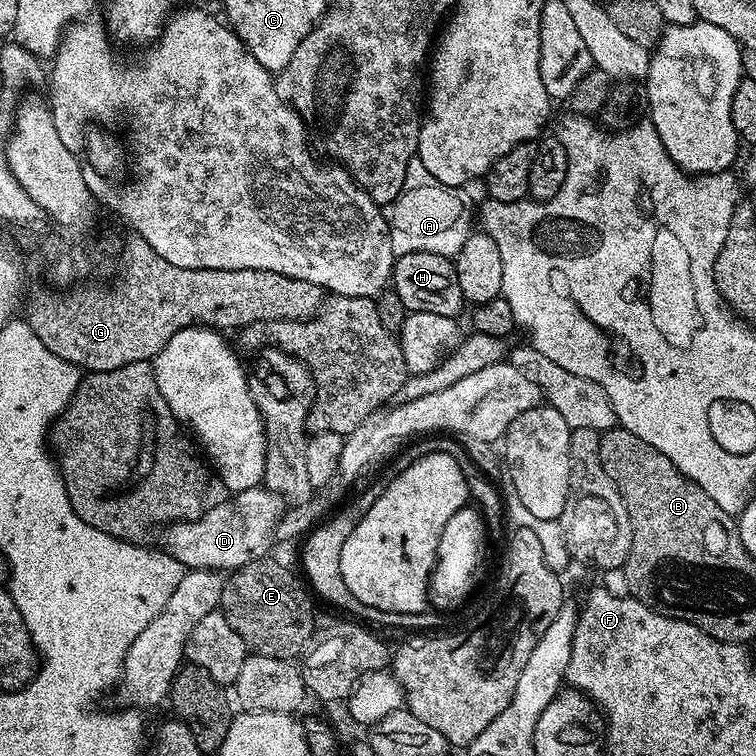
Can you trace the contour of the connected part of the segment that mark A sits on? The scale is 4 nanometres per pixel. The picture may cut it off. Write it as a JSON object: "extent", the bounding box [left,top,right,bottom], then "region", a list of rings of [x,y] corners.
{"extent":[386,158,474,258],"region":[[[414,158],[406,170],[404,189],[400,191],[398,198],[394,198],[386,208],[388,237],[392,243],[393,253],[405,256],[411,252],[429,252],[430,254],[438,254],[449,258],[456,257],[462,250],[466,238],[474,230],[472,200],[468,197],[468,190],[464,186],[451,188],[442,182],[438,182],[438,178],[434,178],[434,174],[430,174],[430,170],[426,170],[426,166],[422,166],[419,158]]]}

